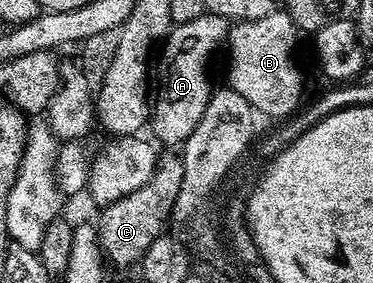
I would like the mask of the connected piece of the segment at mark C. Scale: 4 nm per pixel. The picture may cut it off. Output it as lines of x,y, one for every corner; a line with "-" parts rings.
159,158
149,181
140,189
128,193
105,208
102,224
97,224
97,238
101,251
107,260
118,267
130,267
141,260
142,255
152,245
155,238
163,234
162,226
171,218
171,211
177,194
180,193
181,179
184,177
181,158

